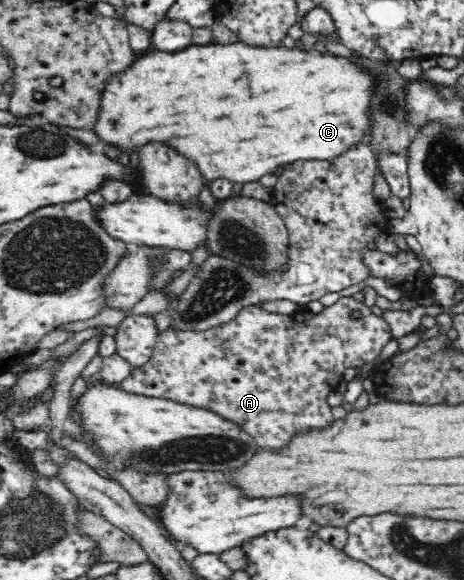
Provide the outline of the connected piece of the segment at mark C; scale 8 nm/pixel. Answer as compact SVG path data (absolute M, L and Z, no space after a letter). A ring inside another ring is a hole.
M232 43L232 45L208 44L206 46L191 45L178 53L166 54L160 51L150 51L138 56L134 63L131 63L126 71L110 75L110 79L102 87L102 97L100 97L100 115L98 123L94 123L94 133L108 145L120 147L124 153L138 151L146 143L166 143L174 147L178 153L188 157L190 161L196 163L200 169L202 177L208 181L216 179L228 179L233 183L248 183L248 181L258 181L262 175L271 173L277 167L291 165L298 160L310 159L332 159L344 153L348 147L352 147L358 141L364 142L364 133L370 131L370 117L368 117L368 107L370 107L370 97L372 89L376 85L376 76L370 70L364 70L360 66L342 57L332 57L332 55L322 55L318 51L298 51L298 49L286 49L286 47L272 47L272 49L260 49L260 47L248 47L244 43Z

